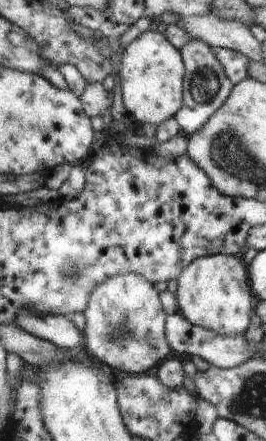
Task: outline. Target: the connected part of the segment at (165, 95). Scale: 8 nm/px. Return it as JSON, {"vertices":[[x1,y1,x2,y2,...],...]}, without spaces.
{"vertices":[[147,30,123,47,118,62,121,97,126,113,142,125,157,125,173,118,182,106,182,85,185,75,179,50,160,32]]}

